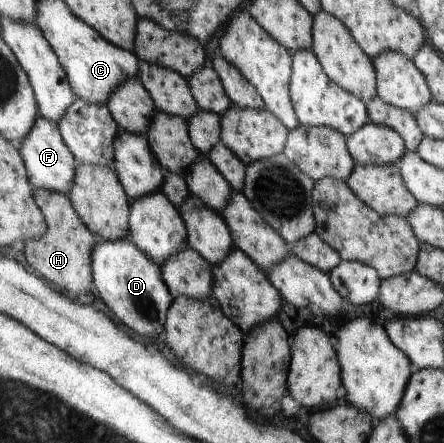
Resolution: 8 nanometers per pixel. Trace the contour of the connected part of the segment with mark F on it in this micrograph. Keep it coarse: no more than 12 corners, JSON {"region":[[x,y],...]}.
{"region":[[38,116],[21,142],[39,189],[68,196],[76,158],[60,127]]}

